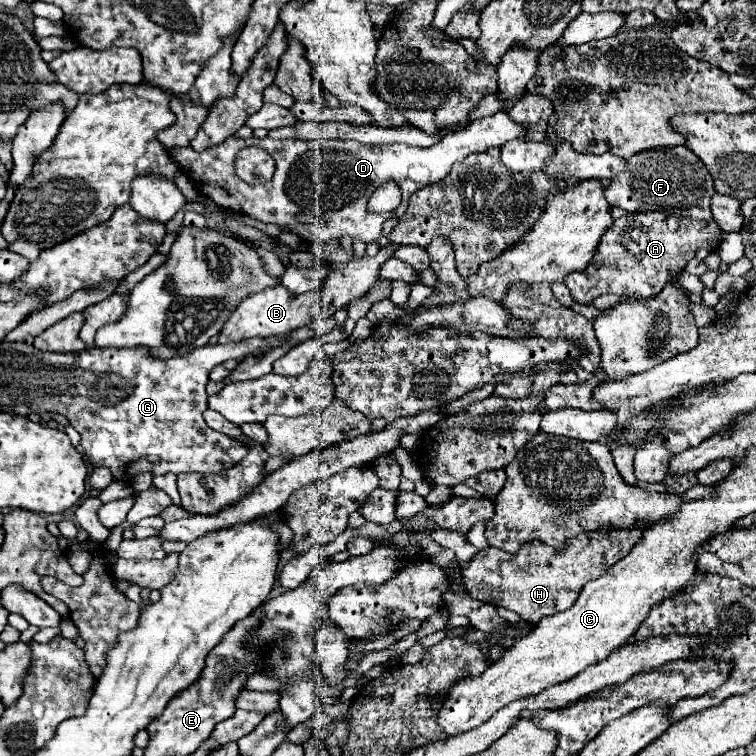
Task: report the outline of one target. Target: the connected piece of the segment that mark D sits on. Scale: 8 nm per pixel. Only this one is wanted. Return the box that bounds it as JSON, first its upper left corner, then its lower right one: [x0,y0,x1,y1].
[172,110,524,242]

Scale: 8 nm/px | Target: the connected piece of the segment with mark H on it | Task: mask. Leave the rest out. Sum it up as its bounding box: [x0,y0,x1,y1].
[462,530,642,624]

